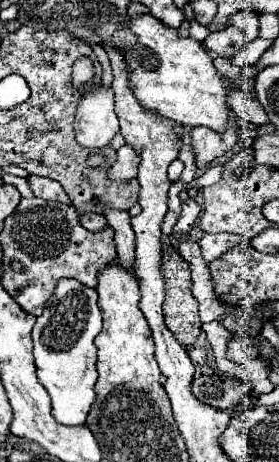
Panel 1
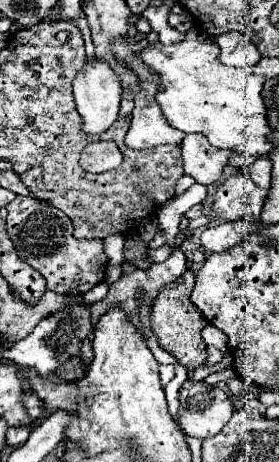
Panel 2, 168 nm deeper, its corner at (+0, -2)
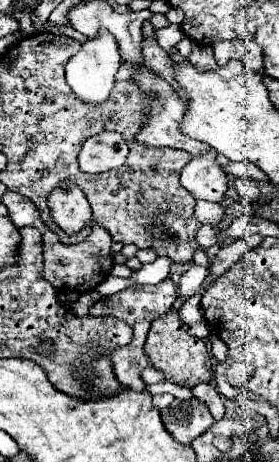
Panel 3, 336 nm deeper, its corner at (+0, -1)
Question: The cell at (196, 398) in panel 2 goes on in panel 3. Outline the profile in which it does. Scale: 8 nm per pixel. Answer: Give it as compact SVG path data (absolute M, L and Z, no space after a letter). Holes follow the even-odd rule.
M195 397L187 401L175 399L169 407L161 409L161 417L167 431L185 445L189 445L195 437L203 435L215 423L209 407Z

